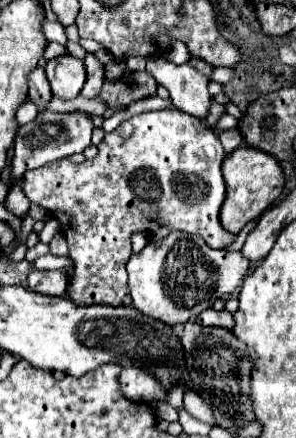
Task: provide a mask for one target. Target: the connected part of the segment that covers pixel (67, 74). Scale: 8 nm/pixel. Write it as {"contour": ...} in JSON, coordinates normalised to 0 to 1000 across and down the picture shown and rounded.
{"contour":[[[213,123],[152,142],[152,169],[172,192],[179,219],[206,228],[240,228],[274,210],[287,192],[287,142],[240,123]]]}

